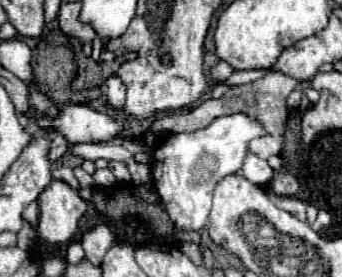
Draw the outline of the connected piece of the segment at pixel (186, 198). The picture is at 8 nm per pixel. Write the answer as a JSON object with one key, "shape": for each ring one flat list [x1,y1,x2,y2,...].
{"shape":[[234,113,218,117,214,123,198,131,168,135,158,145,154,151,152,177,176,229,198,231,206,225,216,183,222,177,240,171,244,157,248,155,248,143,262,135,266,135,266,129,258,119,246,113]]}

